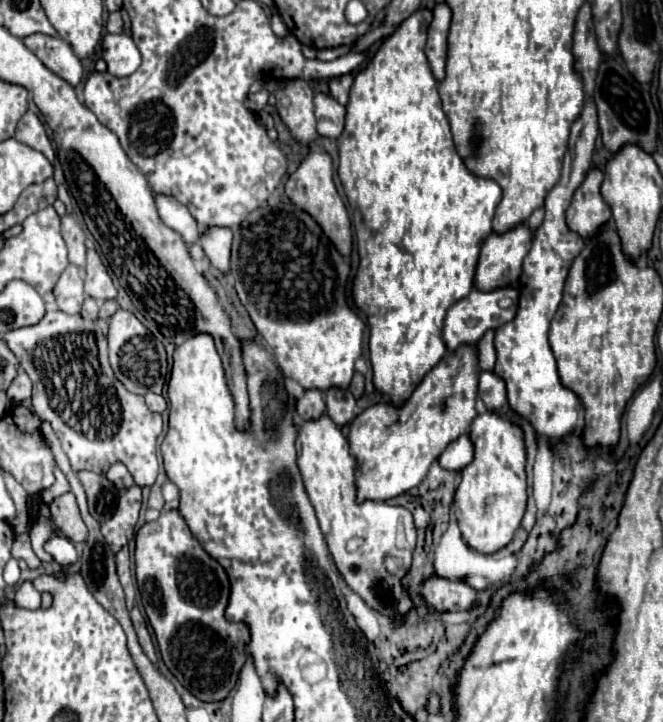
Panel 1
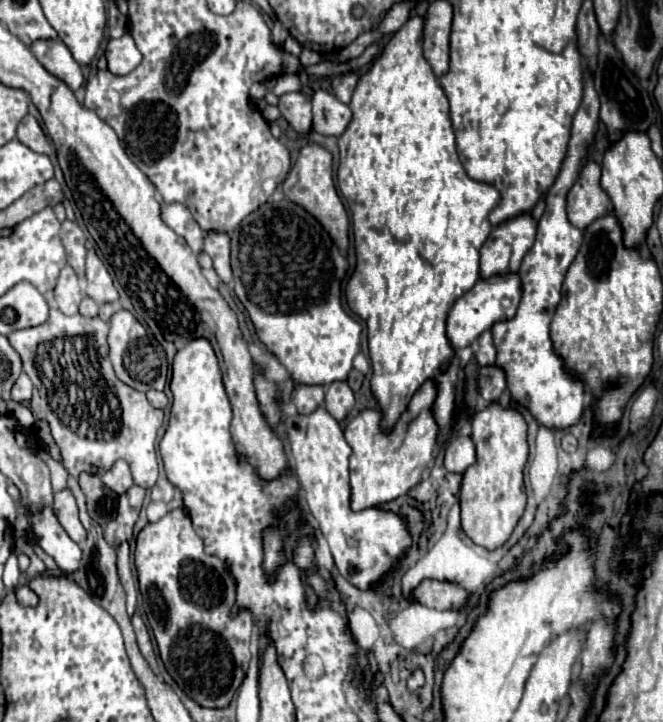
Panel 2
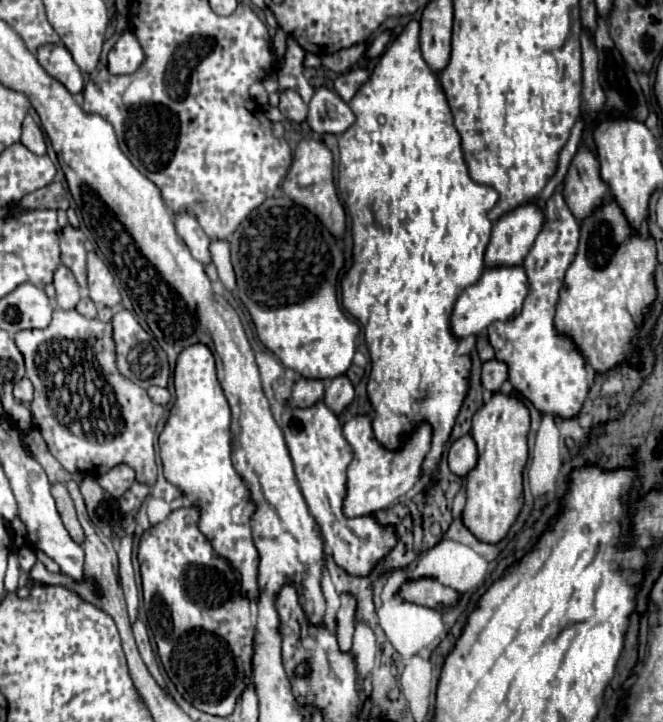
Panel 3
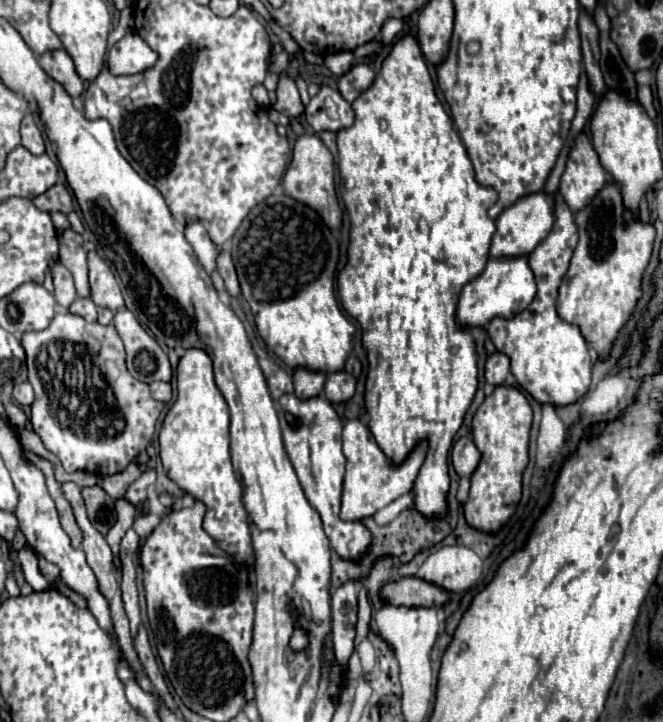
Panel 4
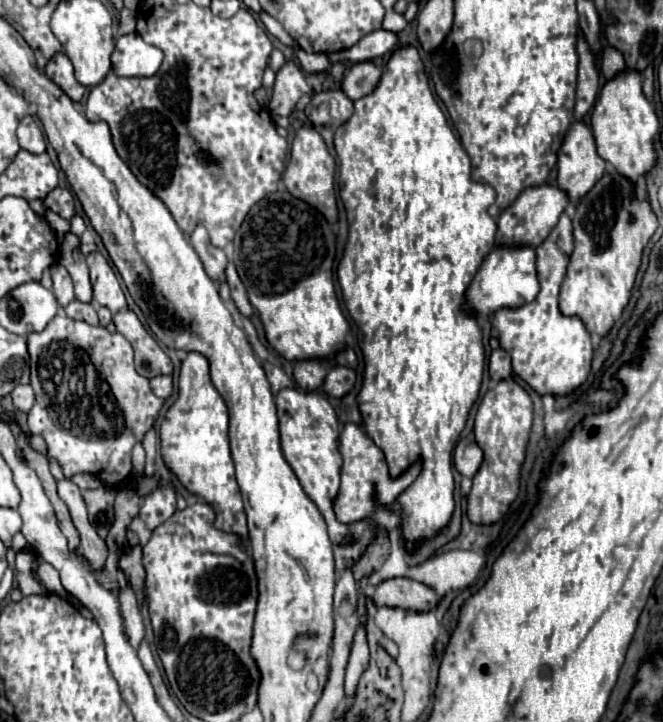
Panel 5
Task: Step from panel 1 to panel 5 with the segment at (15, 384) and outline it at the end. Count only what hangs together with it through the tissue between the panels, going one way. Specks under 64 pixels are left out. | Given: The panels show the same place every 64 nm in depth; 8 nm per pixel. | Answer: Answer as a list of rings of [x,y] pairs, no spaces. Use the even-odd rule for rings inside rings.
[[[26,384],[26,386],[16,386],[10,396],[12,396],[14,408],[16,408],[18,412],[28,412],[28,410],[32,408],[32,404],[34,404],[34,390],[32,390],[30,384]]]

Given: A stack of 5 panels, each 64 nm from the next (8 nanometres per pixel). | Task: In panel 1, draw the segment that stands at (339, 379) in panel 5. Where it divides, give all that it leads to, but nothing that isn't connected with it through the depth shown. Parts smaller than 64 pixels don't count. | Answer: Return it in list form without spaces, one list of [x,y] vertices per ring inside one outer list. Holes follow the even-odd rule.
[[[328,390],[326,394],[326,414],[332,418],[332,422],[336,422],[338,428],[350,424],[350,420],[354,418],[354,408],[356,408],[356,400],[348,390]]]

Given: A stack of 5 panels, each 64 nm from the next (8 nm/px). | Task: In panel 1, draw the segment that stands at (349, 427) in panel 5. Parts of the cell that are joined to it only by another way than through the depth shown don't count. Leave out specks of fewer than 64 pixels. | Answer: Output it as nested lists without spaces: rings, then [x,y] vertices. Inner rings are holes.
[[[468,344],[442,358],[402,406],[380,402],[356,416],[348,442],[358,460],[358,500],[390,500],[418,486],[446,444],[468,432],[466,426],[476,416],[476,390],[478,350]]]

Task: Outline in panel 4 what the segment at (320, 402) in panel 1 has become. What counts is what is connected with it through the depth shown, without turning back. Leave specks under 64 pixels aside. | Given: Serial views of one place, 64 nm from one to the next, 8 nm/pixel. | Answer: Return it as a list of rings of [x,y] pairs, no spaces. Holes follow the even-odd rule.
[[[298,368],[296,374],[294,374],[294,394],[298,398],[320,396],[320,392],[324,388],[324,382],[326,382],[326,374]]]

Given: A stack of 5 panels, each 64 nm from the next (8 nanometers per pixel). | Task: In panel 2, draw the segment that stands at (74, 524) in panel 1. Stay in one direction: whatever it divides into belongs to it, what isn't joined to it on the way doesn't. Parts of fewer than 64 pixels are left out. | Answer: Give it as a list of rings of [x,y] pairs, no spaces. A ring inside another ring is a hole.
[[[62,490],[62,492],[54,494],[52,510],[54,510],[58,522],[62,524],[62,528],[66,530],[66,534],[70,538],[74,538],[74,542],[80,544],[86,540],[86,530],[78,518],[78,506],[76,506],[70,490]]]

